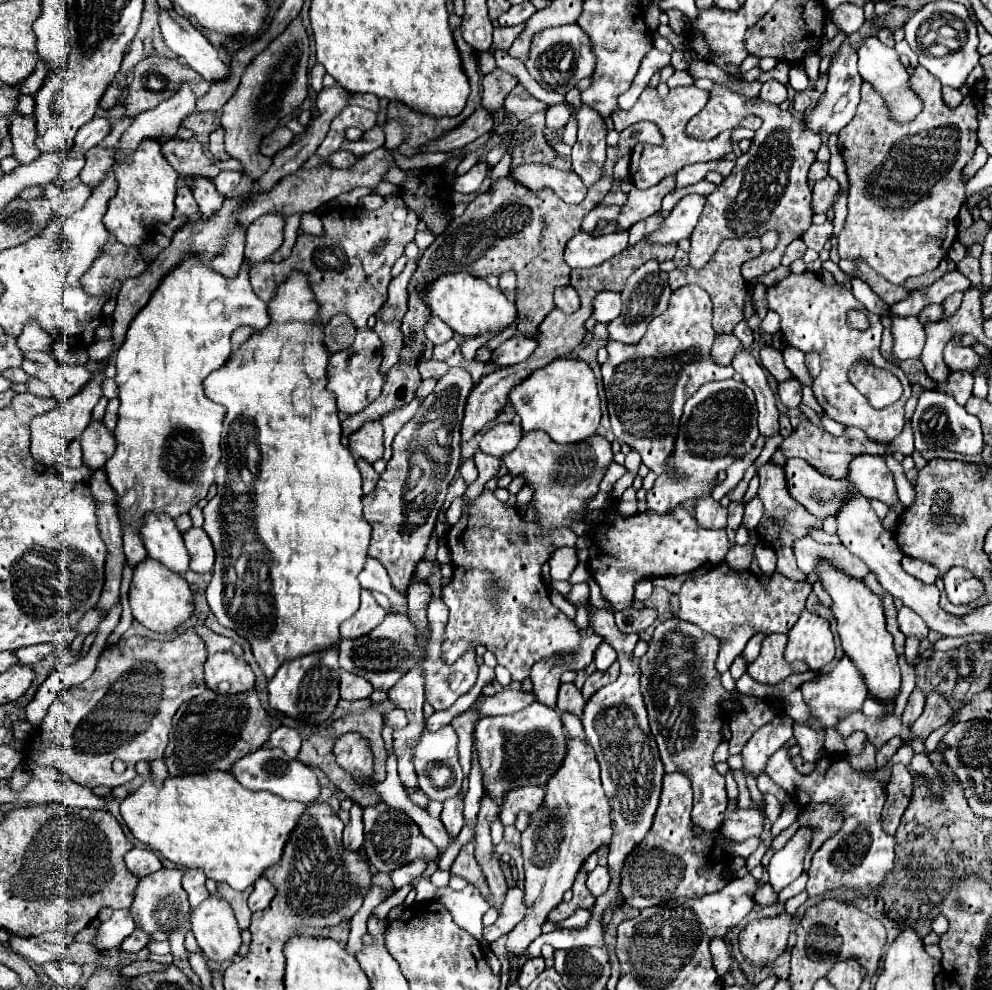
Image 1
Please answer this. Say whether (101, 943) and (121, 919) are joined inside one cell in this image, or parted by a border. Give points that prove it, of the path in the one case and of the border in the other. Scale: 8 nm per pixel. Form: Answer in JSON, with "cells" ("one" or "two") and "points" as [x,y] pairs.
{"cells":"one","points":[[115,932]]}

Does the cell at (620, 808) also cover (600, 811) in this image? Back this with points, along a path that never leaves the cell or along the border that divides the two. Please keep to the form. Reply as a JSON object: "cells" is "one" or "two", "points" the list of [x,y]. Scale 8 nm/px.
{"cells":"two","points":[[586,740],[595,750],[597,761],[600,765],[602,786],[611,806],[614,833],[608,845]]}

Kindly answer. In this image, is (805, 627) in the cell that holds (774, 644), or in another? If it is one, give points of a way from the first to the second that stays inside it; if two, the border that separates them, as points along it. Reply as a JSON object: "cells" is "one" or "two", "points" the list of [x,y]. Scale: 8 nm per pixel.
{"cells":"two","points":[[788,634],[788,643],[785,647],[784,652],[785,659],[790,662],[795,662],[798,660],[805,662],[809,666],[809,670]]}

